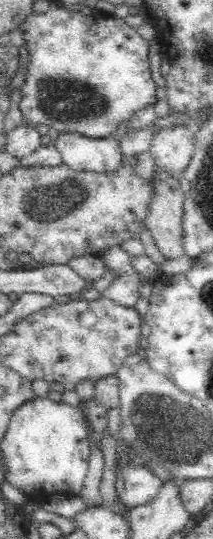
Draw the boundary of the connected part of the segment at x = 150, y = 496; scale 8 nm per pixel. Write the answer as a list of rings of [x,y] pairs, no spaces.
[[[145,467],[124,472],[116,470],[116,492],[130,506],[147,505],[160,494],[162,488],[164,480]]]

